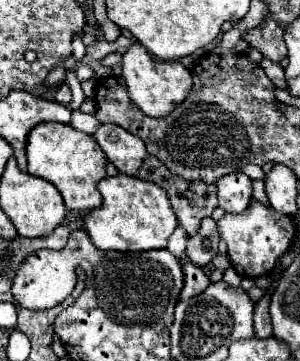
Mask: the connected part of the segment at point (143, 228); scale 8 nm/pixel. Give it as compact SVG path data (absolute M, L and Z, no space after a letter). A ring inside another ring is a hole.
M118 173L114 177L104 177L98 183L98 191L102 195L102 207L84 217L84 229L100 251L146 251L166 247L178 219L162 187Z

